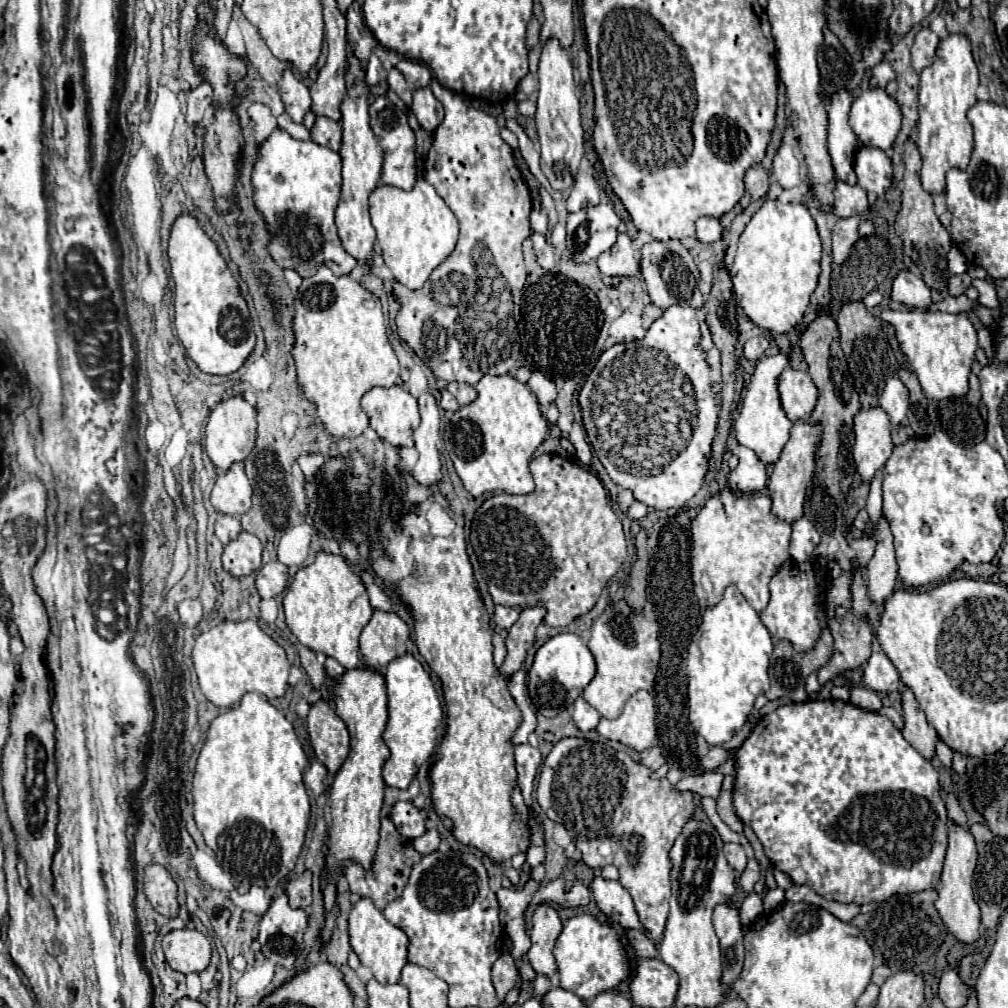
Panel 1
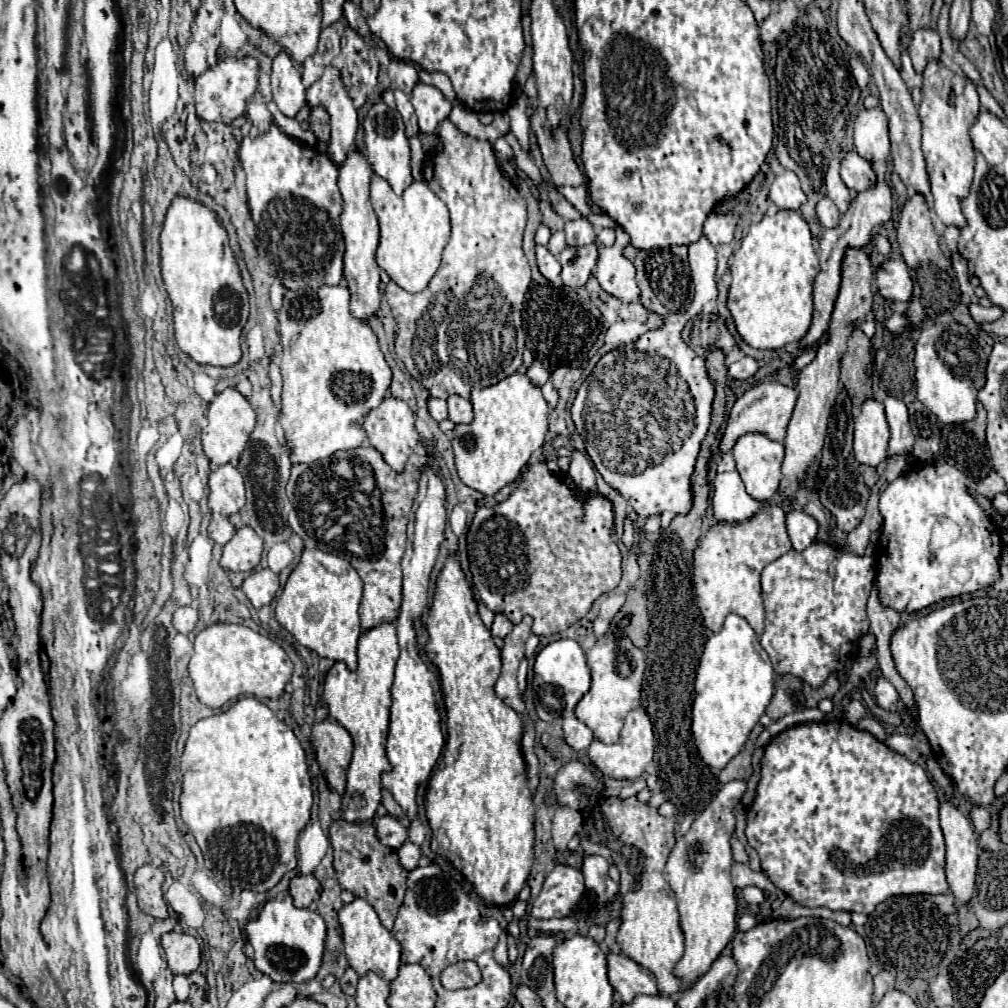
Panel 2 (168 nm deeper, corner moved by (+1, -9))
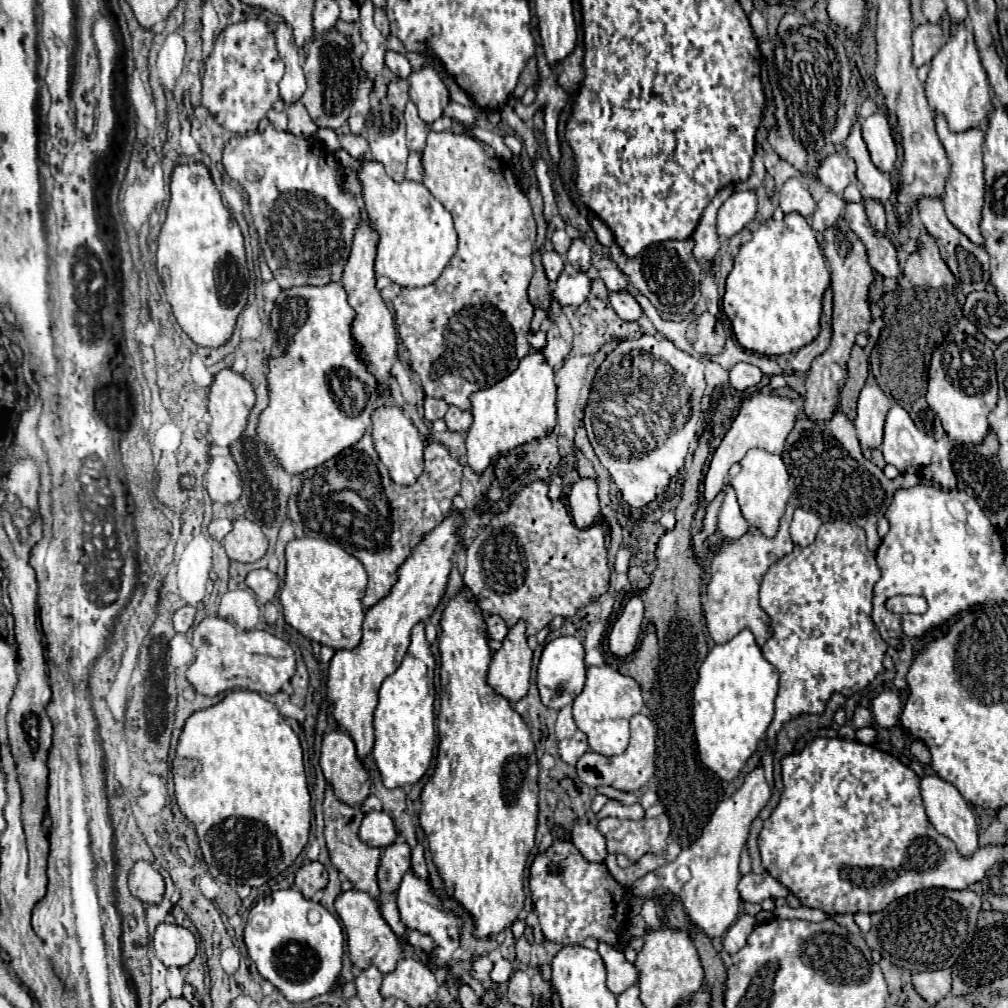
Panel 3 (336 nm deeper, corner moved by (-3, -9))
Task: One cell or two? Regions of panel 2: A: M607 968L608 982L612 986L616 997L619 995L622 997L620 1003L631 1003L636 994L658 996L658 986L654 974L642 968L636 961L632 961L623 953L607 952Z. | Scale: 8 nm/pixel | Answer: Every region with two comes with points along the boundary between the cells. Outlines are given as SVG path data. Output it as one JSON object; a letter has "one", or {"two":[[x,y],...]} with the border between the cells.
{"A":"one"}

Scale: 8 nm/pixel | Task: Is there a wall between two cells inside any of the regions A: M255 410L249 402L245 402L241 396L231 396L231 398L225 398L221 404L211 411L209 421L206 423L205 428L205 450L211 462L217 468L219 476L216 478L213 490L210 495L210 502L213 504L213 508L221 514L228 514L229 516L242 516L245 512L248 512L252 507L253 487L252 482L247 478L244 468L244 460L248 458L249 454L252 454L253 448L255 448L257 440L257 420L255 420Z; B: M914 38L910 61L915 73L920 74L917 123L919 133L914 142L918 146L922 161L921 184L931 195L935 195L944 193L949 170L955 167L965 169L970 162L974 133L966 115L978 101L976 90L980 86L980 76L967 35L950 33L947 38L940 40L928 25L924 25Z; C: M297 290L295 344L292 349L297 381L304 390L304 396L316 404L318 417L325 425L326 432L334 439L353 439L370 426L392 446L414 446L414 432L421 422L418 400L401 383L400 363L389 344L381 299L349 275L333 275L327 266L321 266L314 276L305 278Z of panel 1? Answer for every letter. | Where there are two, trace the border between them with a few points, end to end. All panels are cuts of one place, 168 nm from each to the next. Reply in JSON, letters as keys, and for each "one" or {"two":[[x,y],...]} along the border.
{"A":{"two":[[243,462],[235,461],[219,474]]},"B":{"two":[[940,40],[936,46],[932,62],[920,74]]},"C":{"two":[[400,383],[389,387],[371,387],[361,397],[360,406],[370,425]]}}

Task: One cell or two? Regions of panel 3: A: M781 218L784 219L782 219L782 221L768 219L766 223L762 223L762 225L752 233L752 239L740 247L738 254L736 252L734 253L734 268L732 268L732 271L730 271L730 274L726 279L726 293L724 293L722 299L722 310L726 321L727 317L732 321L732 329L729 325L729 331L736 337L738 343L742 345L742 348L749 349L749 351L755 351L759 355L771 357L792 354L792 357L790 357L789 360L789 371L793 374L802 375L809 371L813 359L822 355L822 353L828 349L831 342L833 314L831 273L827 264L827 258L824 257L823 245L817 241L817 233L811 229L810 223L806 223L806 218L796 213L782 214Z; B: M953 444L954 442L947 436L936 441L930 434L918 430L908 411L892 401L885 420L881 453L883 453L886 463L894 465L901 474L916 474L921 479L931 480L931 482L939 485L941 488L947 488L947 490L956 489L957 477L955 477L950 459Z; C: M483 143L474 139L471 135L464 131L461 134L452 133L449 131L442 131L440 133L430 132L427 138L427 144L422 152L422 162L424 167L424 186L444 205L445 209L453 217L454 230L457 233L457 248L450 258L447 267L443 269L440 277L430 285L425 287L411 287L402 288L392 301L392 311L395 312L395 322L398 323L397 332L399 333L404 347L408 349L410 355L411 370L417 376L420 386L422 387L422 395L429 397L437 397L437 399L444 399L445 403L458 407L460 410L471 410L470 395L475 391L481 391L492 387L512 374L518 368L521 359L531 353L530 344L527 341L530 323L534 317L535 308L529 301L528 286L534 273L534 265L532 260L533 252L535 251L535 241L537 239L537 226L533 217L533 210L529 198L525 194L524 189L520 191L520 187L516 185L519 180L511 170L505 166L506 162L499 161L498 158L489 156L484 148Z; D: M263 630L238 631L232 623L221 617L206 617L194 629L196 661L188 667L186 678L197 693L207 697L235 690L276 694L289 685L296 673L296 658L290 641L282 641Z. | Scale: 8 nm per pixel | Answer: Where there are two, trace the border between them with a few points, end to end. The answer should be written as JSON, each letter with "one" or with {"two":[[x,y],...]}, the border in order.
{"A":{"two":[[830,286],[824,290],[821,299],[819,331],[810,342],[804,344],[792,354]]},"B":"one","C":"one","D":"one"}

